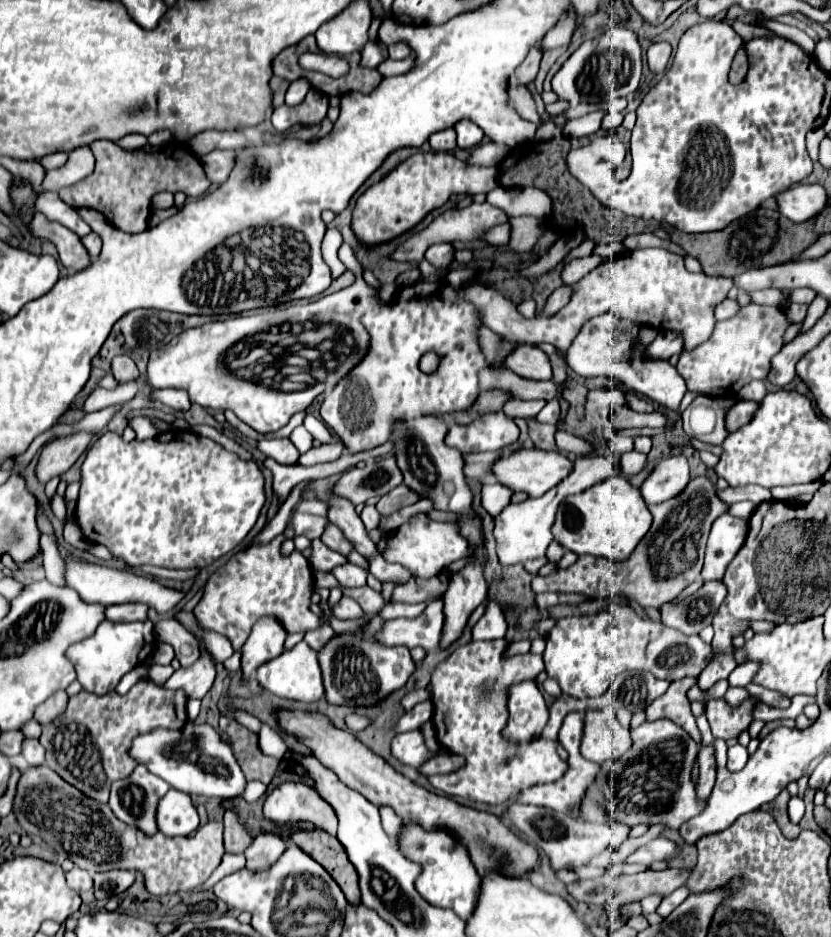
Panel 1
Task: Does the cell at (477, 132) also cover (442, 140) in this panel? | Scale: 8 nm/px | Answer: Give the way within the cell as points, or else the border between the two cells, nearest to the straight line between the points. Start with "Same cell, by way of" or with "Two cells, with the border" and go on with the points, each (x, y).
Two cells, with the border (454, 128), (456, 131), (457, 148)

